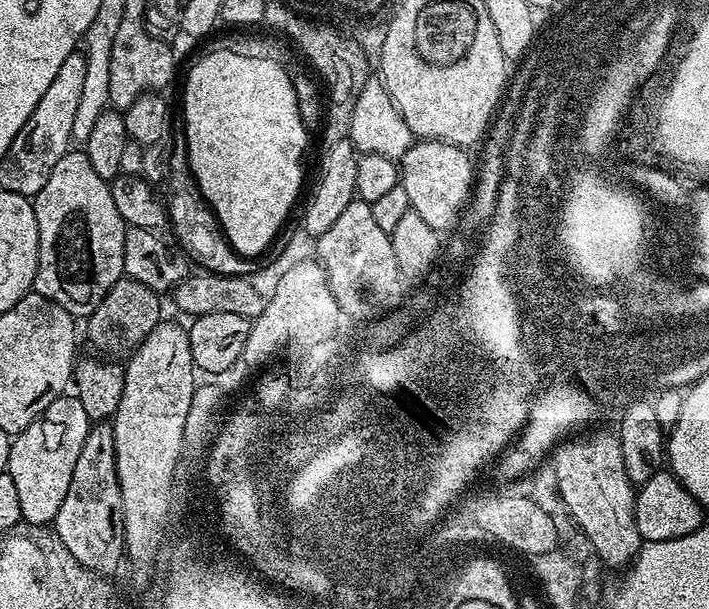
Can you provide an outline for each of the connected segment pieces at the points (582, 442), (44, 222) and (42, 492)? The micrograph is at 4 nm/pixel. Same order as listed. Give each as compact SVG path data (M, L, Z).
M615 431L580 435L565 439L554 452L559 503L568 507L573 522L610 567L627 565L636 559L642 541L634 518L637 489L626 474L620 437Z
M70 150L58 158L58 166L50 170L46 186L32 200L34 214L38 222L38 262L37 274L32 287L38 293L62 306L72 316L87 318L106 298L110 286L124 276L124 233L126 225L114 206L112 189L109 181L98 178L90 158L82 150Z
M68 394L68 406L62 406L56 412L52 412L52 407L45 410L12 440L6 471L10 478L14 478L18 502L22 502L20 519L23 523L48 526L55 521L58 506L62 506L62 498L66 498L66 490L70 490L74 462L78 462L89 427L90 421L82 402L74 394Z

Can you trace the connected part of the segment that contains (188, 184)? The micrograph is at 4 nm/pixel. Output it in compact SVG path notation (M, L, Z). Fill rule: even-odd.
M176 130L171 133L172 148L168 155L169 174L166 179L168 186L168 200L166 196L166 207L168 209L168 222L172 225L172 235L179 251L197 269L214 276L243 276L251 277L256 268L257 261L251 256L244 256L226 238L222 230L219 218L216 217L208 200L202 194L202 190L196 185L192 177L192 170L188 167L188 143L184 140L183 131Z

